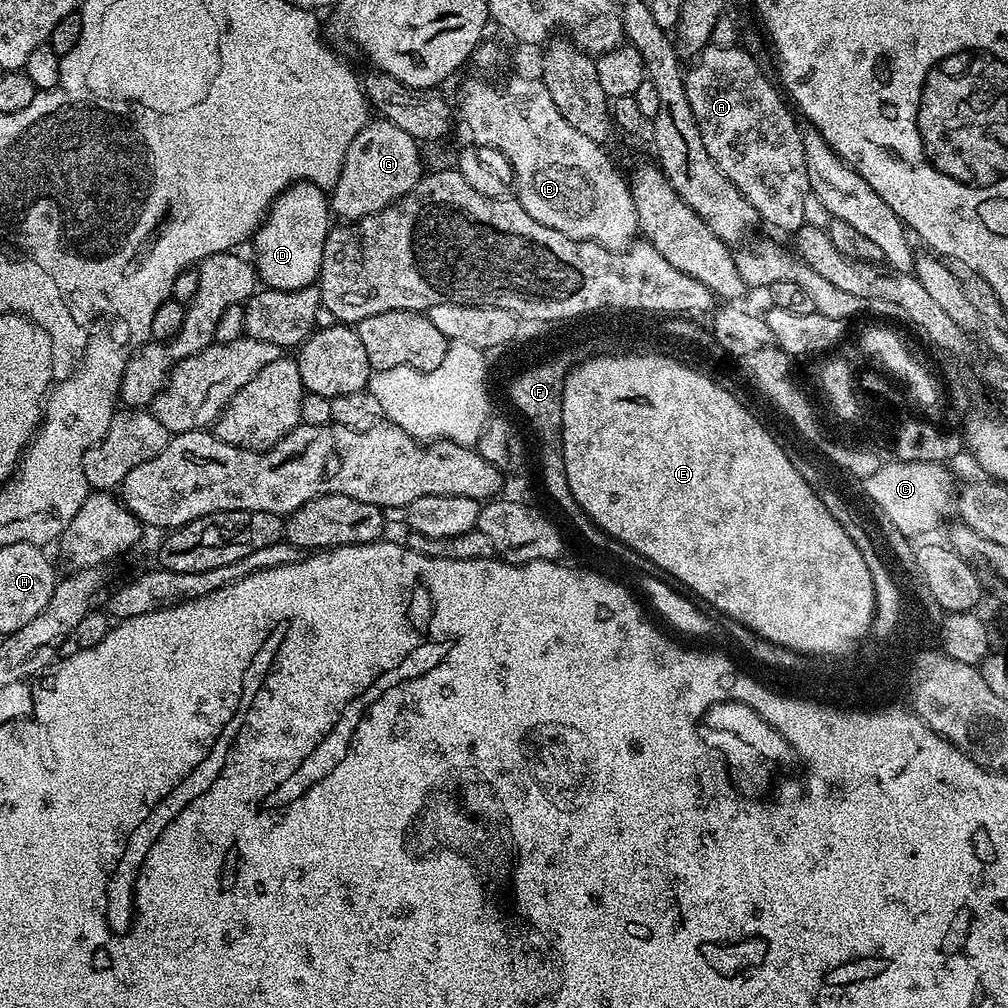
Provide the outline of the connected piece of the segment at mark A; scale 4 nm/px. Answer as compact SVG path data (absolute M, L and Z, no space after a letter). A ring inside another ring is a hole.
M703 48L693 63L697 64L692 69L689 67L684 73L686 98L690 98L690 110L694 110L694 118L698 122L702 146L706 146L706 154L714 158L714 166L718 166L718 170L722 170L722 174L726 174L726 178L734 182L734 186L744 195L746 202L754 206L757 217L763 223L765 220L784 232L795 234L805 225L802 209L810 195L806 154L802 146L804 134L801 125L796 125L797 117L786 103L781 89L768 81L768 76L760 69L759 62L741 48Z

